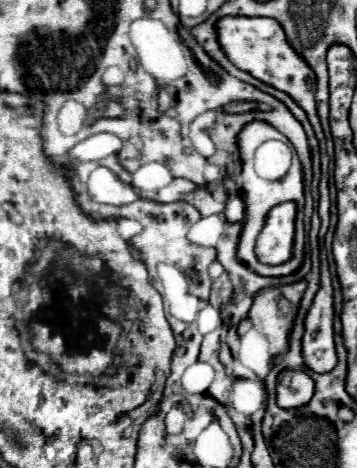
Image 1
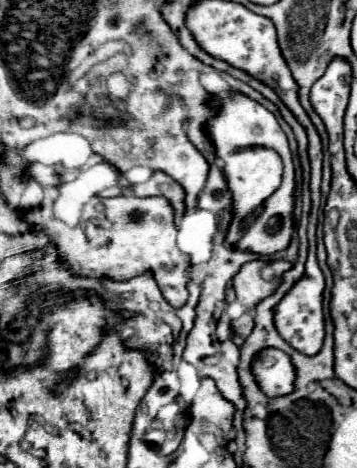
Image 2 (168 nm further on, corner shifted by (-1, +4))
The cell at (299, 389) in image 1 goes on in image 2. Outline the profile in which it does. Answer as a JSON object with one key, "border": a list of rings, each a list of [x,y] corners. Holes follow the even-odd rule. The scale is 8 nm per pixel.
{"border":[[[261,349],[251,363],[251,373],[267,397],[281,397],[293,391],[295,367],[279,349]]]}

